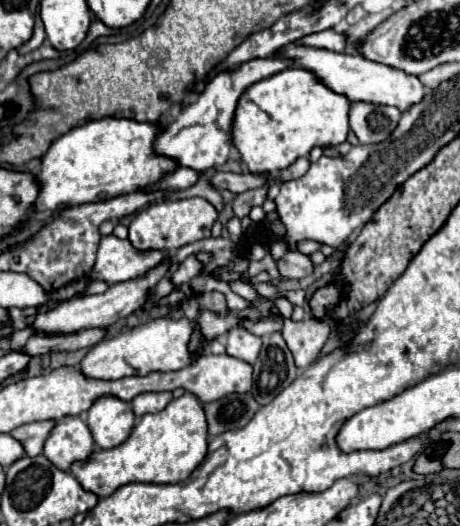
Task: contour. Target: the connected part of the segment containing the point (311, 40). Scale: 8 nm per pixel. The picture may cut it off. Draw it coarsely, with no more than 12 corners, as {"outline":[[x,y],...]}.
{"outline":[[334,28],[308,34],[294,44],[344,52],[346,34]]}

